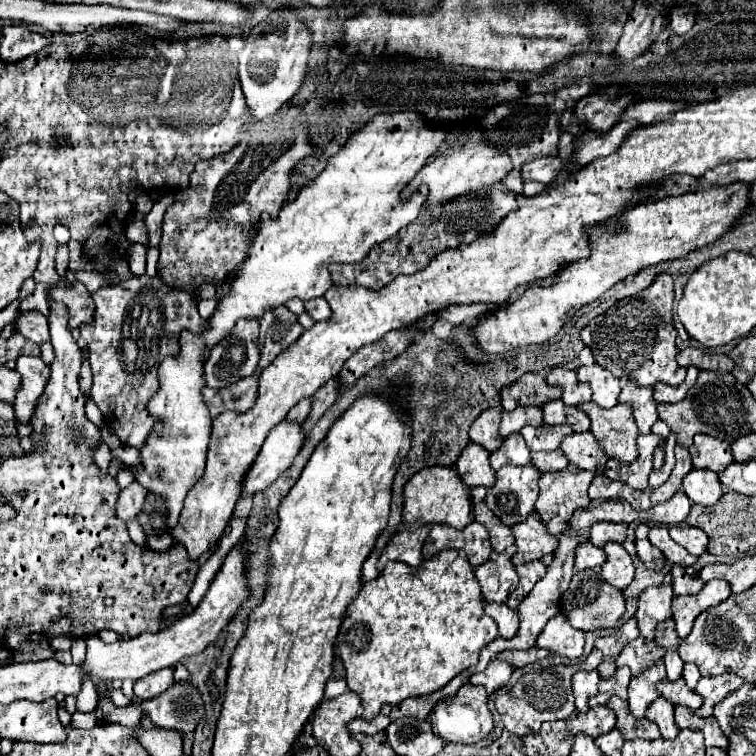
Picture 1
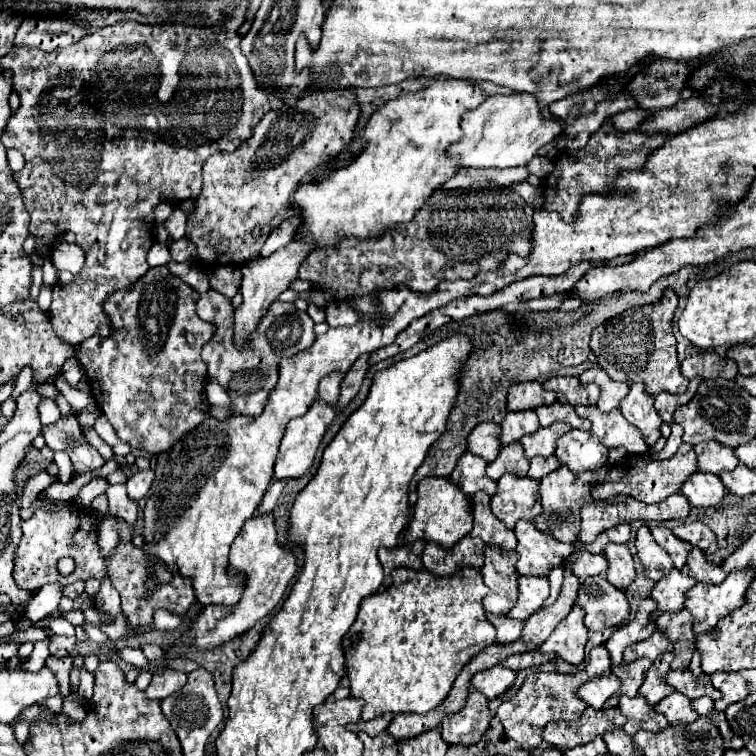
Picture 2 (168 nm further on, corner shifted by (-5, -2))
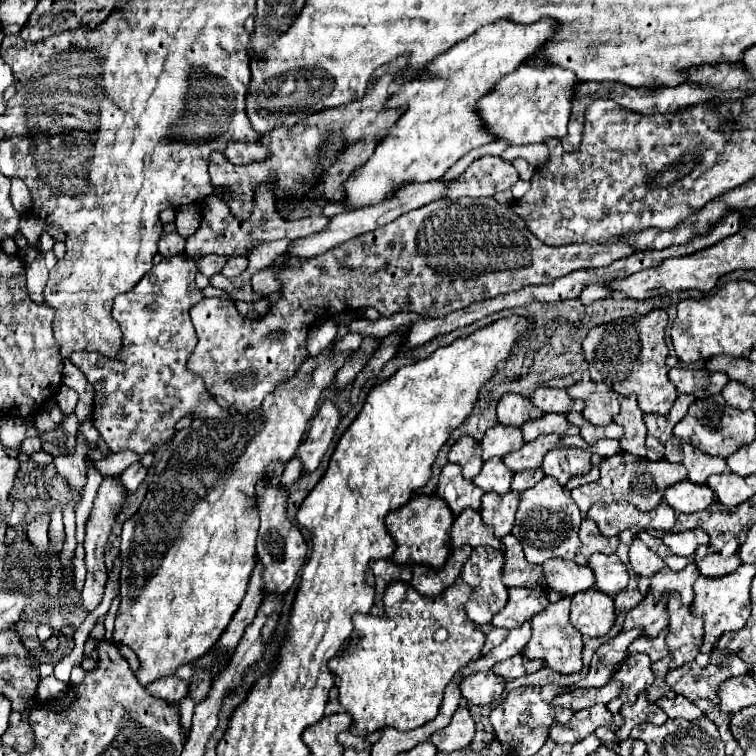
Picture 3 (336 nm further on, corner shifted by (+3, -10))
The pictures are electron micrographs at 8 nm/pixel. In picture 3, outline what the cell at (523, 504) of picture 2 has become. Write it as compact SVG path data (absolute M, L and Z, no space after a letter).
M508 491L504 495L496 495L496 493L482 495L482 511L480 511L482 521L494 527L494 535L498 539L502 539L512 531L518 501L520 501L520 495L514 491Z

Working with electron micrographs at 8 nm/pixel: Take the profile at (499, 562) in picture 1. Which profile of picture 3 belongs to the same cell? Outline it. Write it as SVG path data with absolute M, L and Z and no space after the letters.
M474 547L468 563L464 563L460 579L474 589L466 613L476 625L490 623L508 601L508 589L502 583L502 565L504 555L492 547Z

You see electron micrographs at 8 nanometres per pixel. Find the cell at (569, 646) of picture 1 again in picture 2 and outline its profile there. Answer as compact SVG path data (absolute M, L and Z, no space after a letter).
M574 605L572 611L558 623L552 635L542 643L542 653L556 653L560 659L580 665L584 661L584 645L586 645L586 627L584 627L584 611Z

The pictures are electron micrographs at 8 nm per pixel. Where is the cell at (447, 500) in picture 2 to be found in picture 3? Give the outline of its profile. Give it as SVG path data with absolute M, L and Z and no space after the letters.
M418 495L408 505L392 511L386 517L386 527L396 543L396 551L392 555L394 563L408 565L428 565L440 569L450 555L450 527L454 523L454 515L450 507L436 495Z

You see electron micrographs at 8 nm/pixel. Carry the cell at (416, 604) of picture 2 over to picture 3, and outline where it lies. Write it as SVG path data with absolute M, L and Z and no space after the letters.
M392 581L384 593L384 615L354 615L354 641L344 653L330 661L330 671L340 677L340 703L352 715L352 735L364 737L384 727L410 731L438 715L446 685L452 681L458 669L468 665L472 659L478 659L484 647L484 633L474 627L464 611L464 605L470 597L472 587L462 581L454 583L438 597L424 597L412 589L410 583Z

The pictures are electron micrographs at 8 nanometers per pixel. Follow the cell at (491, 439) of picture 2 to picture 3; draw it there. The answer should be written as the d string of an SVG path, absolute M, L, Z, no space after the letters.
M462 437L462 439L458 439L456 445L452 445L452 449L448 453L448 461L460 465L462 475L466 479L474 479L474 475L478 475L484 465L480 455L482 455L480 443L472 437Z

